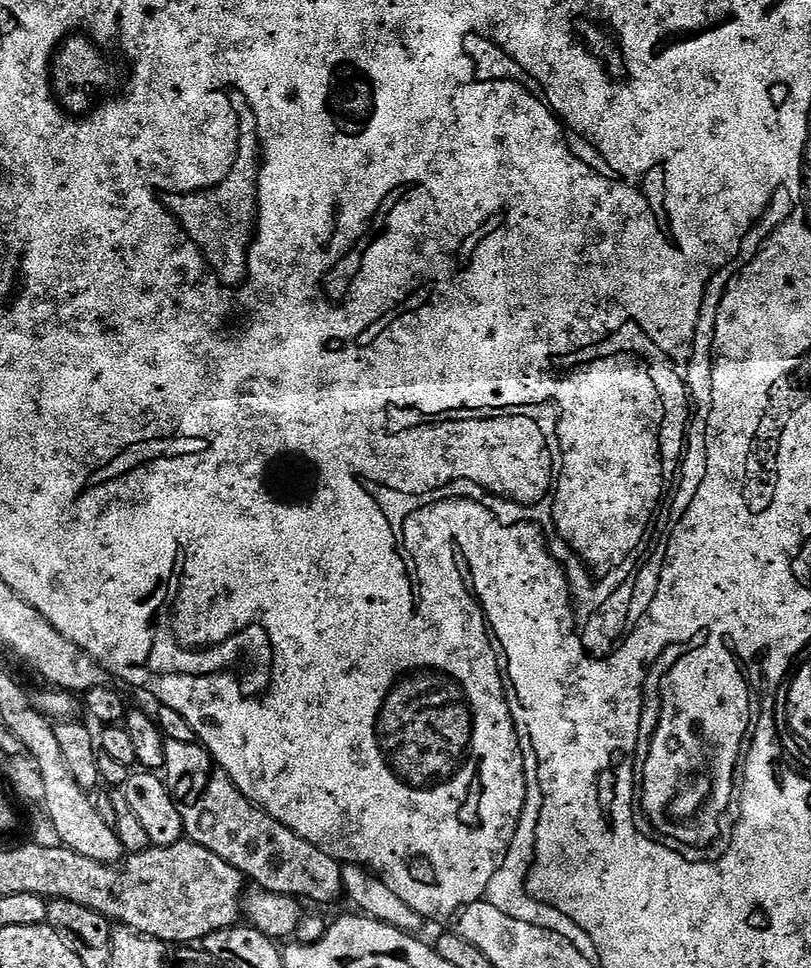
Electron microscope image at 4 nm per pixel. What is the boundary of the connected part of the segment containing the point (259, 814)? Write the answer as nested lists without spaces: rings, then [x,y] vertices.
[[[168,740],[164,745],[166,762],[162,772],[170,794],[174,798],[174,806],[178,806],[178,814],[182,814],[184,835],[198,846],[206,846],[210,854],[228,862],[234,870],[244,875],[245,881],[252,880],[257,889],[294,896],[301,901],[313,900],[316,904],[332,904],[336,899],[344,896],[344,883],[342,882],[342,865],[339,860],[330,858],[321,848],[306,842],[306,838],[298,838],[294,830],[282,826],[263,808],[252,803],[236,789],[236,785],[216,763],[208,749],[199,743],[187,744]]]

